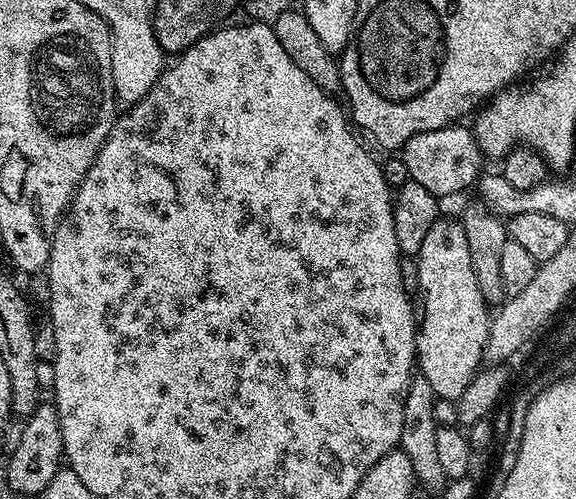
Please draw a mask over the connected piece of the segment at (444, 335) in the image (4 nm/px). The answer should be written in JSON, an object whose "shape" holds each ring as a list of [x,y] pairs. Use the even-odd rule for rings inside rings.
{"shape":[[[437,218],[422,242],[416,265],[420,279],[418,372],[434,386],[434,394],[439,399],[456,401],[482,367],[490,323],[490,308],[482,298],[482,290],[478,290],[478,278],[474,278],[463,223],[459,219]]]}

